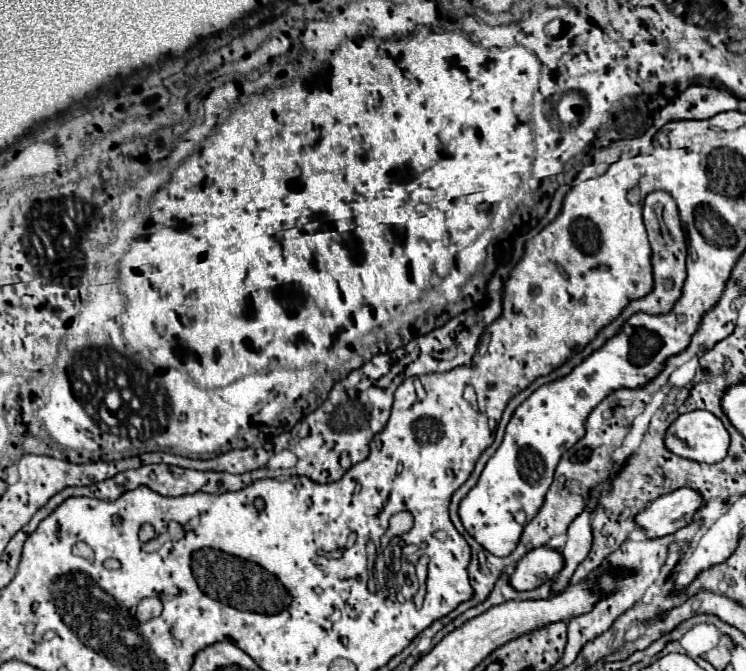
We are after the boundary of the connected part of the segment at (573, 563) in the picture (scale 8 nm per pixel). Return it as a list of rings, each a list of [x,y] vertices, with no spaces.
[[[584,508],[568,526],[568,542],[562,550],[564,556],[564,568],[560,570],[560,574],[556,576],[558,580],[552,582],[552,594],[556,594],[556,590],[564,590],[564,586],[570,584],[570,578],[574,574],[574,570],[578,568],[578,564],[588,556],[590,548],[592,548],[592,528],[590,528],[590,510]]]

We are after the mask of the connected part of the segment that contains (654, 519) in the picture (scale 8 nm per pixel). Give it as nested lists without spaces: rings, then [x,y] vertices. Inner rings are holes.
[[[680,488],[650,502],[634,522],[646,532],[646,538],[662,538],[688,526],[702,504],[702,496],[692,488]]]

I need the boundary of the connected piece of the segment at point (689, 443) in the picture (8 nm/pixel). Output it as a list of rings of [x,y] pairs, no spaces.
[[[692,410],[692,412],[680,414],[670,424],[670,428],[666,430],[664,444],[676,456],[682,456],[682,458],[688,458],[688,460],[696,460],[696,462],[714,464],[714,462],[720,462],[726,456],[728,446],[730,446],[730,436],[728,436],[724,424],[714,414],[710,414],[706,410]]]

